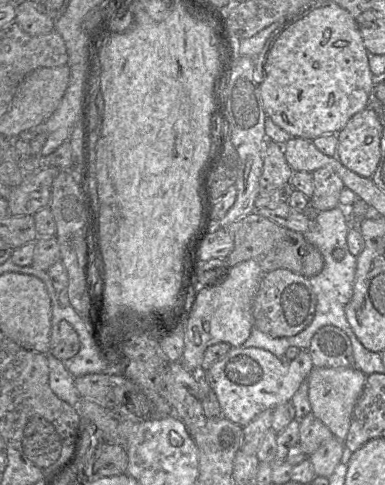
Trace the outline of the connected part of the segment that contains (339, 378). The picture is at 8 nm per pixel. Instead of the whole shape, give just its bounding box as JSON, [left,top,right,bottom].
[306,366,366,442]

